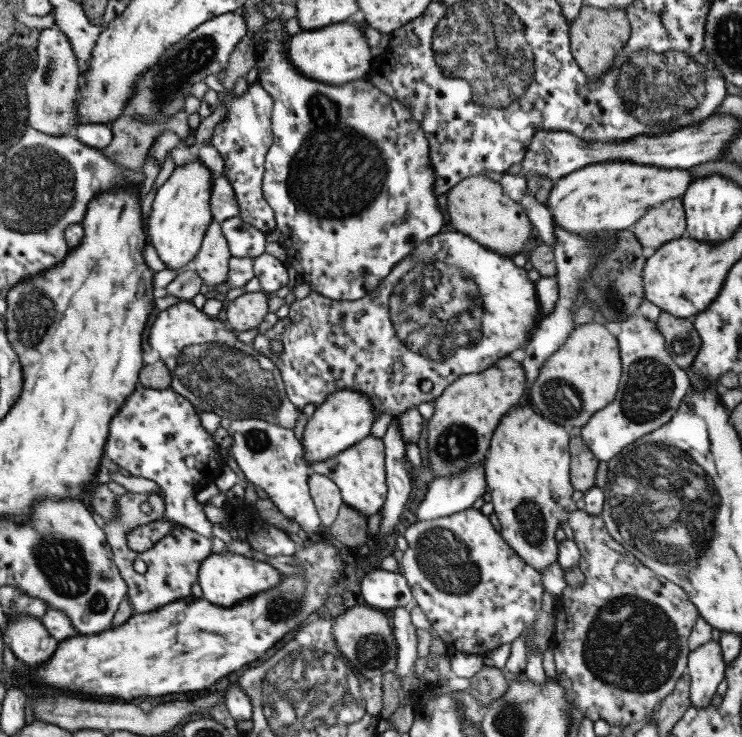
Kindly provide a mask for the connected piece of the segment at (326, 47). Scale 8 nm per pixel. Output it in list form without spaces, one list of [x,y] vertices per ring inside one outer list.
[[[351,21],[325,26],[315,31],[300,31],[286,40],[286,57],[296,71],[315,82],[327,86],[343,86],[361,79],[370,68],[373,57],[369,54],[366,36]]]

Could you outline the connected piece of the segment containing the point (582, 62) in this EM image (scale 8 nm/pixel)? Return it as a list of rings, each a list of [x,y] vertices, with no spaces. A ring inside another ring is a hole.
[[[583,4],[580,9],[579,16],[568,29],[568,47],[582,73],[590,79],[598,79],[610,69],[615,53],[622,49],[629,38],[630,27],[621,10],[599,10],[587,4]]]

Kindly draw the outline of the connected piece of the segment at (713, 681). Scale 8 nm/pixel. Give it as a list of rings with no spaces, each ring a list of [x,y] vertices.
[[[709,639],[695,647],[686,658],[689,677],[688,691],[693,708],[711,706],[711,696],[717,684],[724,678],[725,662],[717,641]]]

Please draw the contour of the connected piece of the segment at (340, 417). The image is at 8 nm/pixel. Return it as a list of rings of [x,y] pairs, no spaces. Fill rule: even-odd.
[[[341,389],[332,392],[315,406],[311,417],[307,418],[301,436],[301,450],[304,461],[309,465],[335,457],[369,435],[370,425],[375,420],[369,397],[359,391]]]

